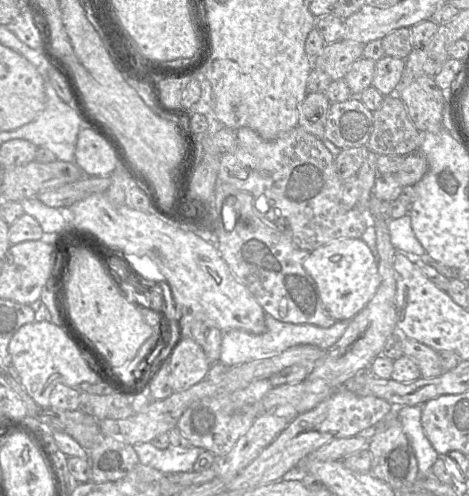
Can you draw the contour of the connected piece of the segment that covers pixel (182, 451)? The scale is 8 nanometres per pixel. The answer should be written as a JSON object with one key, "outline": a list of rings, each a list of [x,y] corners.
{"outline":[[[151,442],[137,443],[133,445],[133,448],[141,464],[164,474],[192,471],[196,459],[205,451],[196,446],[182,448],[170,445],[166,449],[158,449]]]}

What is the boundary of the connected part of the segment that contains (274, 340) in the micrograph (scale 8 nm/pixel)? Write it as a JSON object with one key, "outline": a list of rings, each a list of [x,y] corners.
{"outline":[[[265,313],[266,331],[262,334],[252,334],[240,329],[223,332],[219,362],[226,366],[236,366],[253,360],[277,356],[285,350],[298,345],[315,345],[326,351],[341,338],[349,321],[336,321],[333,326],[323,328],[311,324],[281,322]]]}

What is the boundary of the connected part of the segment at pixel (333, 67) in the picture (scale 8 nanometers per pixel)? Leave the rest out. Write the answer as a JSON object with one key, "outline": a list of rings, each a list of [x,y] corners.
{"outline":[[[340,39],[326,44],[322,52],[313,59],[313,67],[324,71],[332,81],[344,79],[351,65],[363,57],[364,45]]]}

